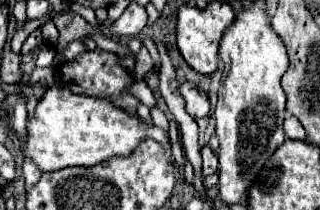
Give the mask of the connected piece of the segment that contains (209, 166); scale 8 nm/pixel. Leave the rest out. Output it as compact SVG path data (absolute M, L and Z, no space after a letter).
M208 146L202 148L202 160L204 160L202 176L210 176L210 174L214 174L218 170L218 156Z

